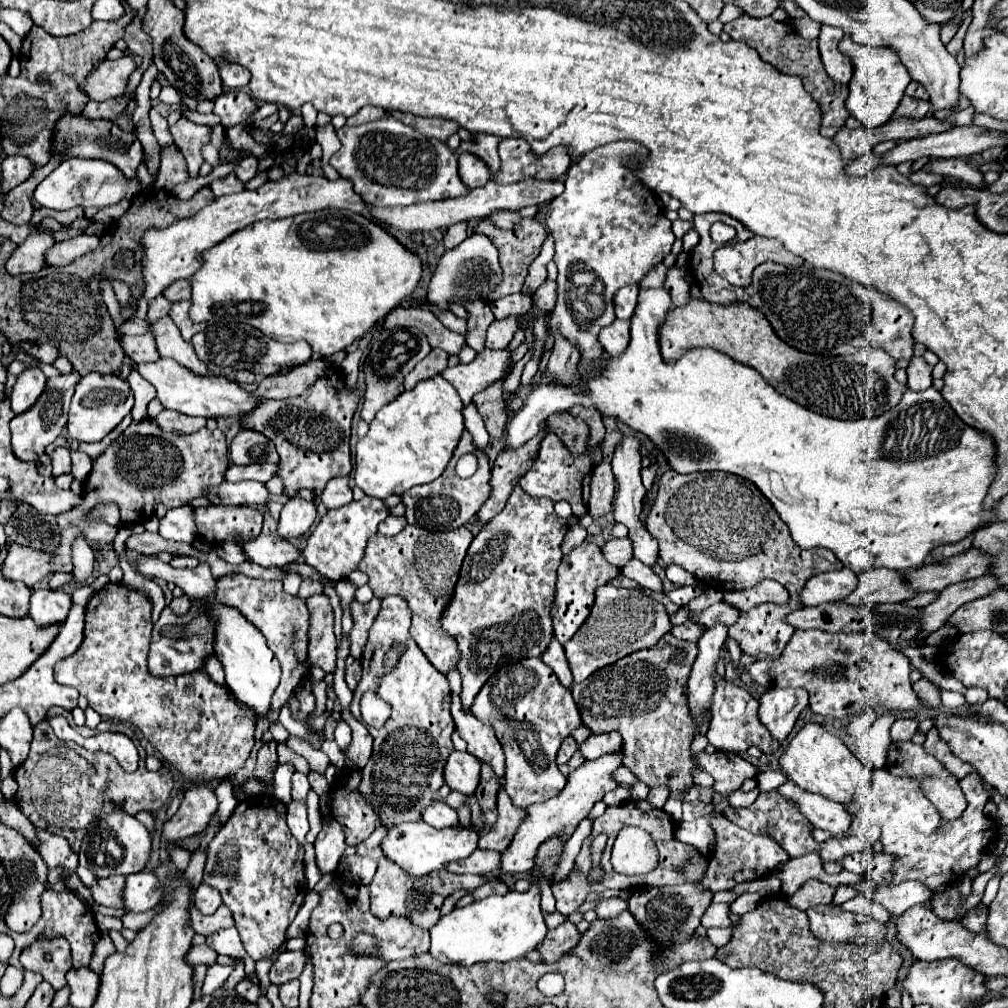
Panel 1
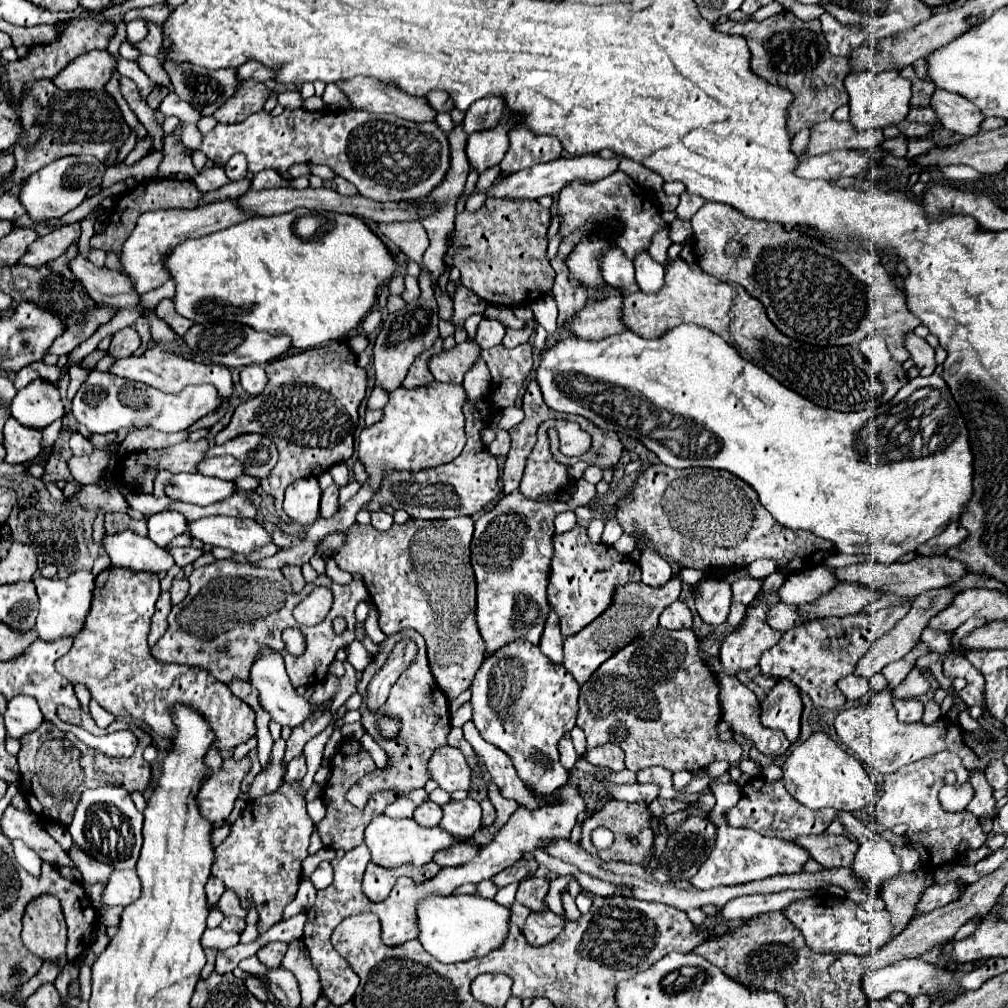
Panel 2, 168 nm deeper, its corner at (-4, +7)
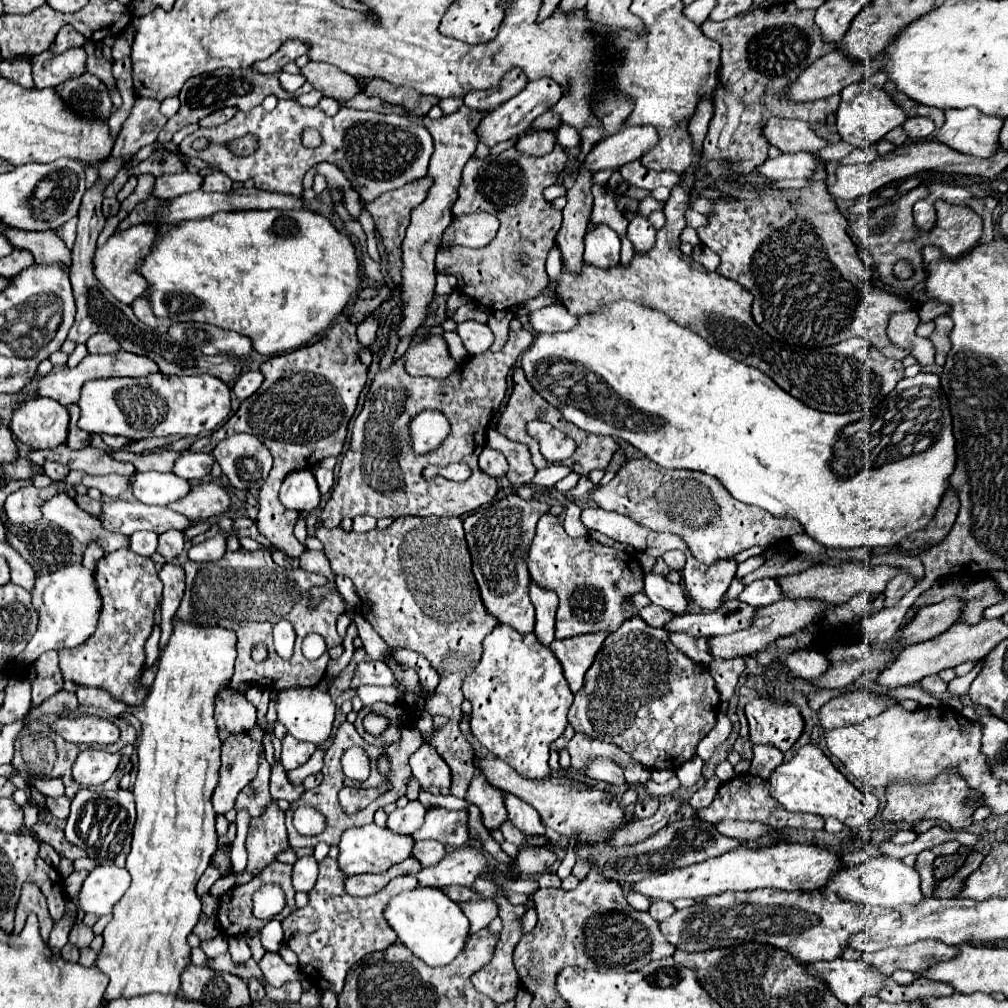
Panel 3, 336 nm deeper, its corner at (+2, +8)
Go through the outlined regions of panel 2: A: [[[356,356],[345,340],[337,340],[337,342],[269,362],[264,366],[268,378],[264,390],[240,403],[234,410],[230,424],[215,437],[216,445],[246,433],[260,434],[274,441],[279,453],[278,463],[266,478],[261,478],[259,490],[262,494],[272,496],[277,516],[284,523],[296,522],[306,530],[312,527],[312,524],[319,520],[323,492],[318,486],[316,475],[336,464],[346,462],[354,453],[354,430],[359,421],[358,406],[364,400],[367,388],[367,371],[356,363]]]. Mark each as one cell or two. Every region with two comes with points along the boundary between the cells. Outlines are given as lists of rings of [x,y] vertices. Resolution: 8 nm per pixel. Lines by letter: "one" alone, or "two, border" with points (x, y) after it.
A: two, border (315, 476), (298, 478), (285, 489), (282, 511), (291, 520)

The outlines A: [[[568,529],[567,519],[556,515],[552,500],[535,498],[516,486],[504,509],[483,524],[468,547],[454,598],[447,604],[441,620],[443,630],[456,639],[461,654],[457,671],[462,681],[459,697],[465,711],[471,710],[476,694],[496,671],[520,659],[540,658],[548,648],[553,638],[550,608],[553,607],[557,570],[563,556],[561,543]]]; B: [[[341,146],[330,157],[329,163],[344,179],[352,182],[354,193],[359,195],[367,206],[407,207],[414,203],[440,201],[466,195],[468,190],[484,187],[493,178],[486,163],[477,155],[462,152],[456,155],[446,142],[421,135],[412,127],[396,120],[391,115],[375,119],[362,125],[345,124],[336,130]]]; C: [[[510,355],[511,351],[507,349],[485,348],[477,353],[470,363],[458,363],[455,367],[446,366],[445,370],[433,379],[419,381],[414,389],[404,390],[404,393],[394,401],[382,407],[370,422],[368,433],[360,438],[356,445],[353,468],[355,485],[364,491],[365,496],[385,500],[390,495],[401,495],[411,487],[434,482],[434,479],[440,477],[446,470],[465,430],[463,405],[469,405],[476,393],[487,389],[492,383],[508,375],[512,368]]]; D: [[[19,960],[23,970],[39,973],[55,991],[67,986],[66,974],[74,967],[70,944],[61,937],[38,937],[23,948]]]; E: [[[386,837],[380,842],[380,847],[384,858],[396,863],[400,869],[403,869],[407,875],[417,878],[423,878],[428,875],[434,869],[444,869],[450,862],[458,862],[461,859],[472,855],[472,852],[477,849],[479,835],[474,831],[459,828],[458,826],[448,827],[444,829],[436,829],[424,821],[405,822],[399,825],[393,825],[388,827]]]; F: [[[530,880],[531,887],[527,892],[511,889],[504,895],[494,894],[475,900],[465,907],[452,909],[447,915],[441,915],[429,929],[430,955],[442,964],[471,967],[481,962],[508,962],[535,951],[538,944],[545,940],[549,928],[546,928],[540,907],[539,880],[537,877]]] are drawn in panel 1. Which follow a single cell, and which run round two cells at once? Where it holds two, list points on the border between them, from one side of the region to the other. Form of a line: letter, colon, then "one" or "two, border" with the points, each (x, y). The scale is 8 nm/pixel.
A: one
B: two, border (456, 155), (459, 179), (468, 189)
C: two, border (440, 374), (457, 392), (463, 404)
D: one
E: one
F: one

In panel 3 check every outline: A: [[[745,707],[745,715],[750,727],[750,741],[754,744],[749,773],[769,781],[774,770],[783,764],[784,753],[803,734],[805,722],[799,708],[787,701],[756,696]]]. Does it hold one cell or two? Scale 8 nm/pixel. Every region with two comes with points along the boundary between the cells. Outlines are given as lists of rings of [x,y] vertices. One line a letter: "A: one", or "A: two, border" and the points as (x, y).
A: two, border (754, 744), (771, 744), (783, 753)

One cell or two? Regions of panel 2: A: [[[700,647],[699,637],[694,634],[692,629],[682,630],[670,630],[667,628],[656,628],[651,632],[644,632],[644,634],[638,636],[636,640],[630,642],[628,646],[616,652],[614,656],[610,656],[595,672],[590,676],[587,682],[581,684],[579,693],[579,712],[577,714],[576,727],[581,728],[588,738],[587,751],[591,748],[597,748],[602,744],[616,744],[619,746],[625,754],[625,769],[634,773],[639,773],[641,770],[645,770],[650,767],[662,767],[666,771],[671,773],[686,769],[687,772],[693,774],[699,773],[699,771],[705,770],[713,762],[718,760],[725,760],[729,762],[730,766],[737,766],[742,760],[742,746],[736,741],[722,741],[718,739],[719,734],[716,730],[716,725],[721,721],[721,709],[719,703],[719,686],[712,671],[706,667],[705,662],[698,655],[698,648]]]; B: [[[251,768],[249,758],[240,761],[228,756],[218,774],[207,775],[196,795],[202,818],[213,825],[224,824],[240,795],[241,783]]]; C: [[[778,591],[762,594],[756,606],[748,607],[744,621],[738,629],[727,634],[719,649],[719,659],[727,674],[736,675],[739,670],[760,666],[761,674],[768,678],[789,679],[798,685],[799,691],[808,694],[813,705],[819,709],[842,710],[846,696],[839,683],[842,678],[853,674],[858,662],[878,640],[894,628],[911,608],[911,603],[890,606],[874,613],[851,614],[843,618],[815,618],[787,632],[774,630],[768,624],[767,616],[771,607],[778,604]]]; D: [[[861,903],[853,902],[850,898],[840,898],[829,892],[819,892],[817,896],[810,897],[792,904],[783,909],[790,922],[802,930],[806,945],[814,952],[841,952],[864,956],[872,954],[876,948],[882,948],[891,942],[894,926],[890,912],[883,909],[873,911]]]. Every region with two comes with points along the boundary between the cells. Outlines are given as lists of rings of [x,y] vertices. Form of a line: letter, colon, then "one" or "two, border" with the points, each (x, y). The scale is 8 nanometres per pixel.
A: one
B: one
C: two, border (783, 633), (772, 647), (761, 654), (758, 664)
D: one

